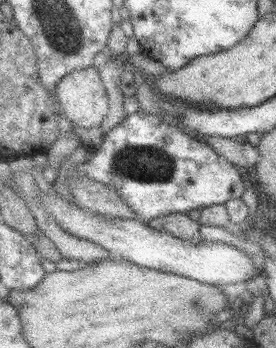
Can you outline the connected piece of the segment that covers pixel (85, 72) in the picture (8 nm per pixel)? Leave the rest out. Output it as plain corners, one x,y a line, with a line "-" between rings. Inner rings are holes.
93,66
64,75
54,88
64,115
82,128
100,127
109,113
109,98

